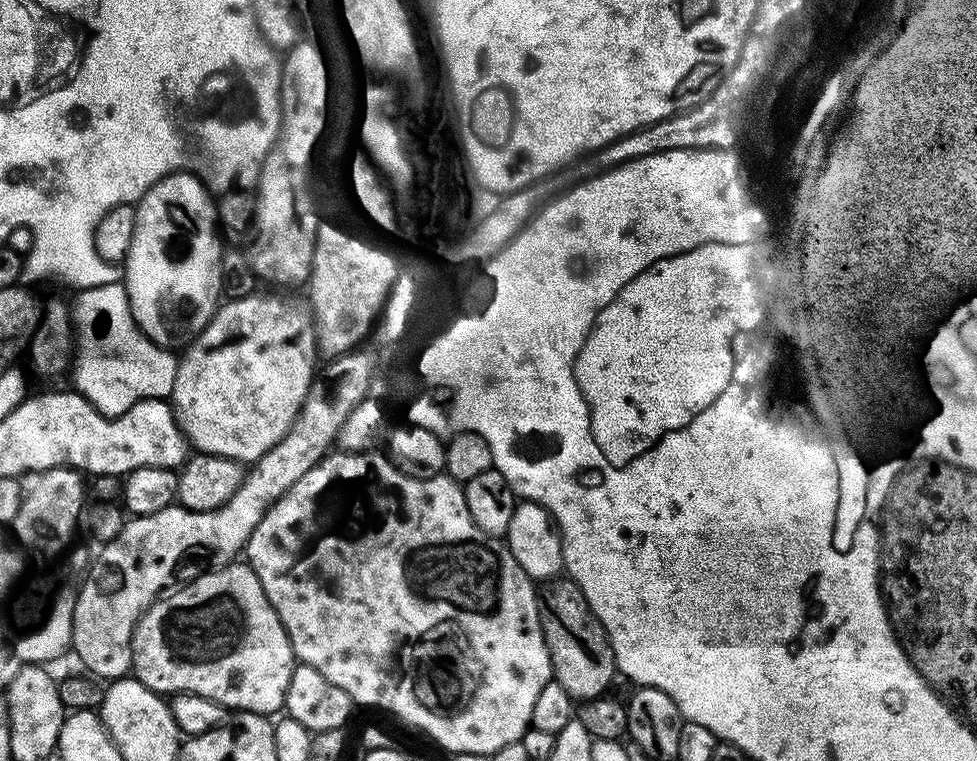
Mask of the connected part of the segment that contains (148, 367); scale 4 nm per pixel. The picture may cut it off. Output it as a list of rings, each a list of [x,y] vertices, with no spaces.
[[[123,283],[94,286],[75,293],[76,305],[71,305],[74,325],[74,359],[70,376],[75,391],[87,398],[103,416],[121,416],[143,400],[171,397],[174,378],[178,374],[175,351],[155,344],[134,322],[130,314],[128,292]]]

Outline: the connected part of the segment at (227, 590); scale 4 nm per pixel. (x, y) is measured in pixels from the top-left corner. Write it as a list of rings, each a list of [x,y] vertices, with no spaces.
[[[233,562],[206,572],[180,587],[184,588],[177,587],[168,594],[173,596],[165,595],[157,599],[136,624],[130,645],[131,671],[135,679],[141,680],[152,692],[193,692],[224,705],[228,710],[257,712],[267,717],[271,717],[272,712],[281,711],[294,667],[292,643],[274,606],[270,606],[266,590],[262,590],[262,582],[258,582],[255,570],[249,568],[247,563]]]

